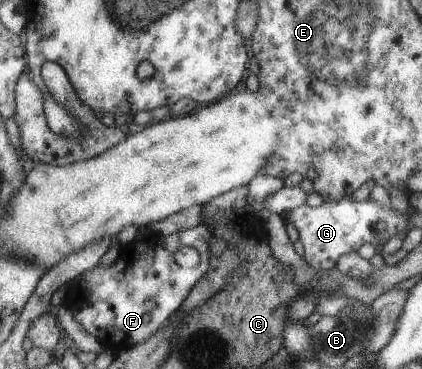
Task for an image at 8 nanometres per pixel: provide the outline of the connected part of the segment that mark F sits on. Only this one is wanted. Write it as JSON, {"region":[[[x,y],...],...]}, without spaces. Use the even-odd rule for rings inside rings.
{"region":[[[202,223],[190,230],[178,231],[168,236],[150,234],[142,241],[126,244],[121,247],[120,255],[109,266],[96,266],[69,282],[64,306],[72,312],[82,328],[95,336],[103,347],[123,350],[143,343],[182,308],[198,281],[207,274],[211,267],[210,242],[213,236],[211,228]],[[182,246],[193,247],[200,254],[200,262],[195,267],[178,266],[178,262],[174,260],[176,250]]]}

